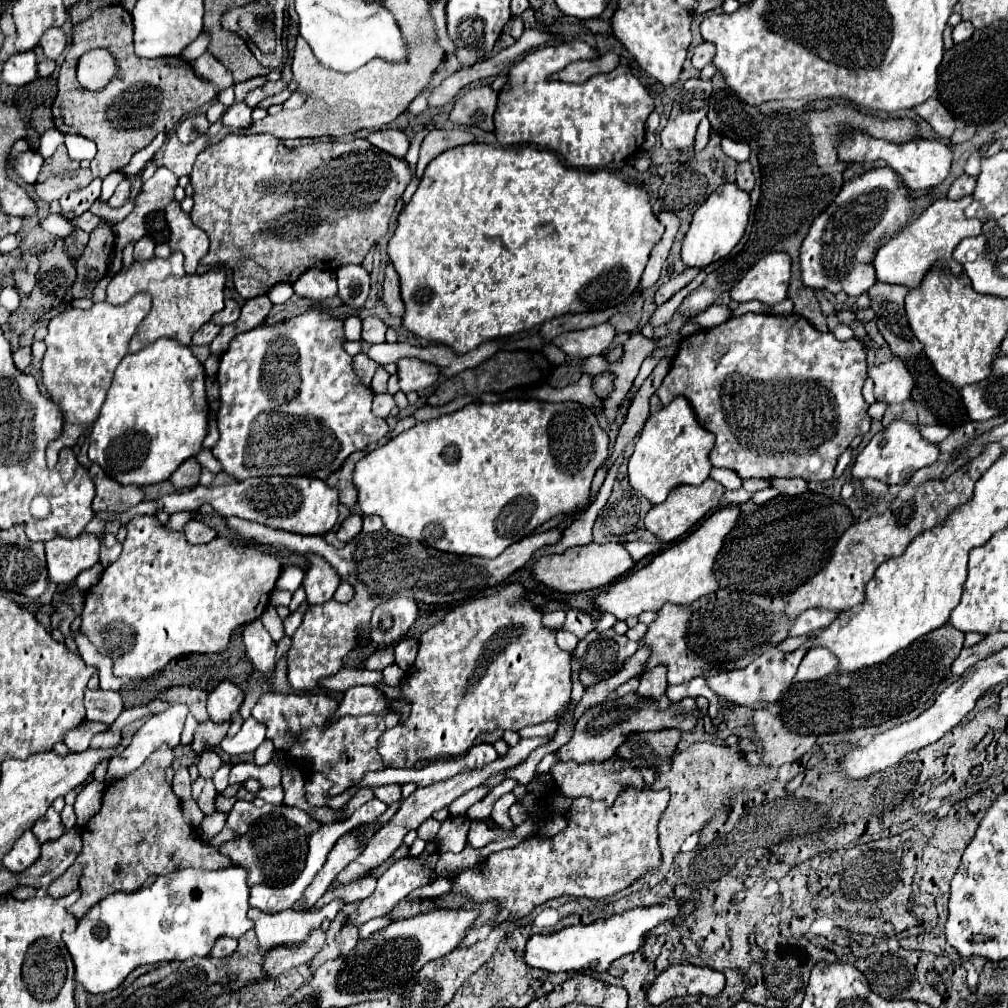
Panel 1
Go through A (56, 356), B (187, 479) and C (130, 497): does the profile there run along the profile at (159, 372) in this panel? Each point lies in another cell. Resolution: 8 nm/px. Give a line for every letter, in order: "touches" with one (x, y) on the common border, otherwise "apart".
A: touches (106, 393)
B: touches (180, 464)
C: touches (113, 478)

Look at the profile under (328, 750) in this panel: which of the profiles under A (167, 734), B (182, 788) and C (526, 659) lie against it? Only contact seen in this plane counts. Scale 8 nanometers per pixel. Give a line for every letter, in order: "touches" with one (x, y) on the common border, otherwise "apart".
A: apart
B: apart
C: touches (377, 745)

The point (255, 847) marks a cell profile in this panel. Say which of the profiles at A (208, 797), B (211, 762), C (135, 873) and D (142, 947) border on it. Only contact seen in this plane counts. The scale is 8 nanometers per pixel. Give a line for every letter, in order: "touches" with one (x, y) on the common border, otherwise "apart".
A: apart
B: apart
C: touches (224, 855)
D: touches (244, 869)

